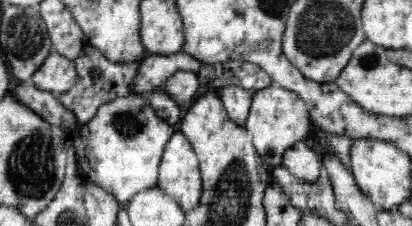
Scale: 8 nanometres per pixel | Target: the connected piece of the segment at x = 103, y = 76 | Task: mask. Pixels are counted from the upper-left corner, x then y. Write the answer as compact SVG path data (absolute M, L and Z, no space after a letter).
M86 43L81 55L73 61L77 69L77 80L74 87L57 97L60 103L72 110L78 118L79 124L85 124L96 113L98 106L117 97L124 97L131 93L131 85L138 73L138 64L113 63L90 43Z

